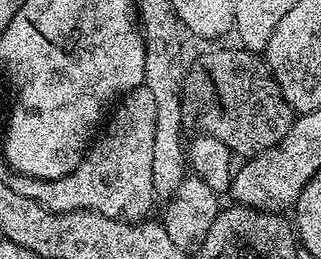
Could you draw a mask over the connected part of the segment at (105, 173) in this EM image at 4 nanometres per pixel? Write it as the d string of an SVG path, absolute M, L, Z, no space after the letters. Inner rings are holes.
M146 85L133 89L124 95L121 102L110 112L105 123L107 135L100 134L90 144L89 150L83 156L81 165L73 173L60 179L38 180L37 198L43 207L51 211L96 211L105 217L139 221L156 202L153 189L153 143L157 137L157 104L153 101L153 93Z

